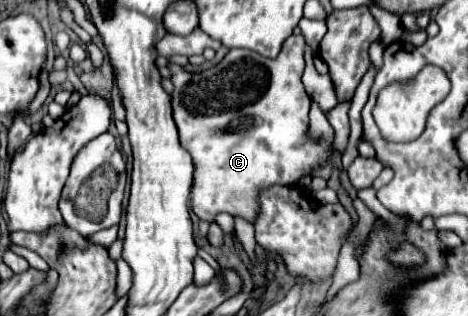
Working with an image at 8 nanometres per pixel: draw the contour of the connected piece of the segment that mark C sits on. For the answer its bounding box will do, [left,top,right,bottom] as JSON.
[170,35,332,221]

